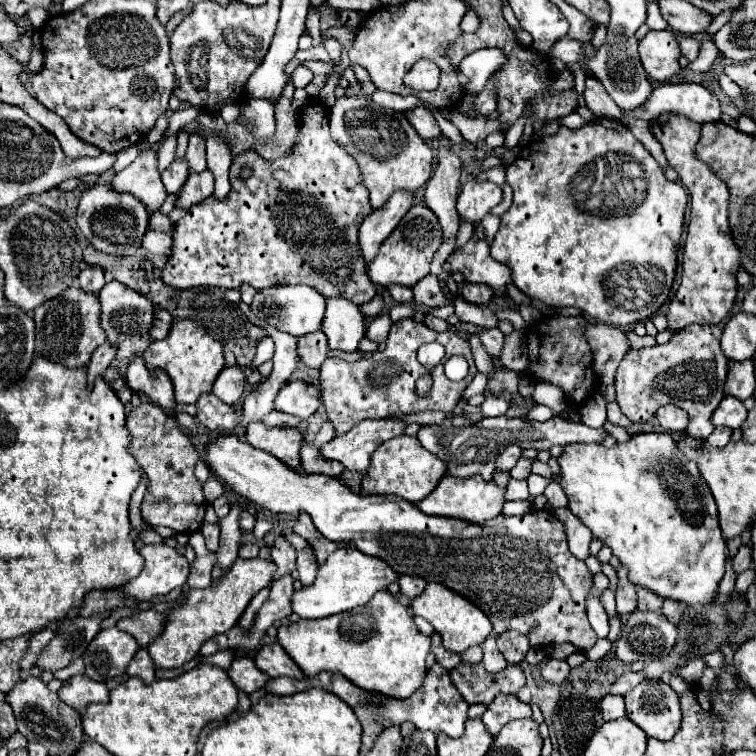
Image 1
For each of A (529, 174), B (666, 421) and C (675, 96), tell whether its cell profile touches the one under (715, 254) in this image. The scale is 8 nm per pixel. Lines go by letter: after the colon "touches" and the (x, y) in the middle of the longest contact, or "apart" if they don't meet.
A: touches (688, 201)
B: apart
C: touches (677, 114)

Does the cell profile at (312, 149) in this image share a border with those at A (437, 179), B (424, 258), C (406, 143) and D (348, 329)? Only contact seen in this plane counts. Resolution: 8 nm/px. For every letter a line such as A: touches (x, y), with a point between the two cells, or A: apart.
A: apart
B: touches (368, 276)
C: touches (352, 157)
D: touches (344, 298)

